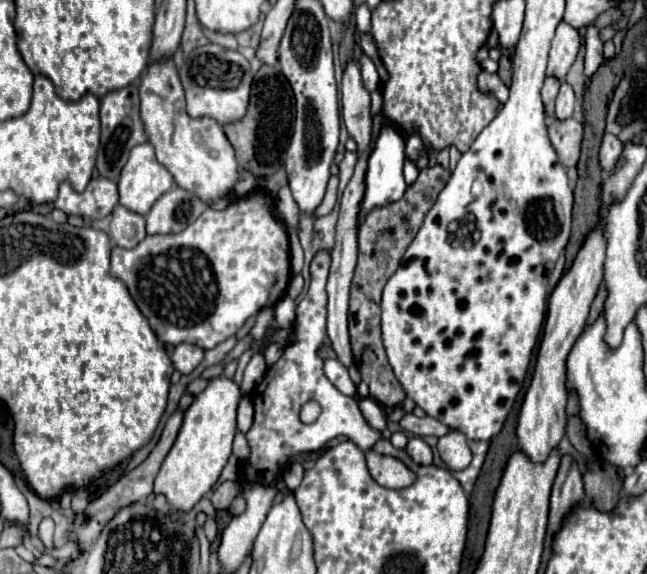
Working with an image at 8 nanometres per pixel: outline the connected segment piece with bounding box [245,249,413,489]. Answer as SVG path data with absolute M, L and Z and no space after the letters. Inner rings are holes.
M321 249L319 253L315 253L311 261L309 291L297 305L297 319L293 325L295 339L283 349L281 359L273 367L269 367L265 379L255 387L251 395L251 401L255 405L255 421L245 435L251 449L251 455L247 457L245 479L255 485L271 485L277 481L281 469L289 463L293 455L319 451L337 435L347 435L367 453L369 471L379 485L389 489L409 487L409 483L413 483L413 473L403 463L391 463L393 461L391 457L371 451L373 443L381 439L381 433L369 427L369 423L359 411L357 399L337 391L337 387L323 373L325 359L319 357L319 349L331 345L327 337L327 291L325 291L329 267L331 251ZM311 399L315 399L321 405L321 415L315 423L305 425L299 419L299 409L303 403Z

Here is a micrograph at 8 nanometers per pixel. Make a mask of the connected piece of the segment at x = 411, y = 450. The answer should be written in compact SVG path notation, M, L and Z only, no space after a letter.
M411 437L405 451L409 453L409 457L419 463L419 465L431 465L433 463L433 453L431 447L421 439L421 437Z

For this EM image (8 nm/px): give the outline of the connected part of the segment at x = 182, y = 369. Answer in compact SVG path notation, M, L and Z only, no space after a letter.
M189 343L177 345L171 355L173 367L183 375L189 375L201 363L201 359L203 359L203 349L197 345L189 345Z

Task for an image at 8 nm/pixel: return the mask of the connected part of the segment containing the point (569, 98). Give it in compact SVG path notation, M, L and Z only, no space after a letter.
M561 81L559 87L559 95L557 95L557 103L555 103L555 117L557 119L567 119L573 115L573 107L575 107L575 93L573 87L567 81Z

